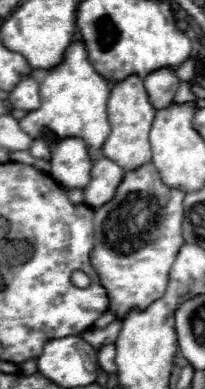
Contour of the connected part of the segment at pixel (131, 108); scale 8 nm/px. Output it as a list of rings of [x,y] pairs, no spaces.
[[[128,76],[126,80],[114,84],[110,98],[108,98],[108,120],[110,120],[112,132],[102,146],[102,154],[106,158],[114,160],[124,170],[132,170],[132,168],[138,168],[138,166],[150,162],[152,152],[150,152],[148,132],[150,132],[154,114],[156,114],[156,110],[152,108],[152,102],[148,100],[148,92],[144,92],[142,78]]]

